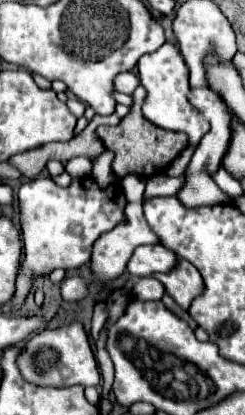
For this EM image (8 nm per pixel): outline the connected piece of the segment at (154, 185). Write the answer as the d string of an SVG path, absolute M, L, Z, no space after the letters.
M178 176L178 178L172 178L172 180L146 180L146 194L144 198L148 196L170 196L170 194L176 194L184 184L184 176Z

